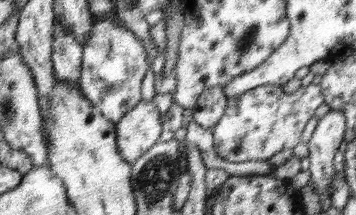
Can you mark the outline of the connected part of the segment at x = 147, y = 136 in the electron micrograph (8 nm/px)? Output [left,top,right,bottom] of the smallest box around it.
[117,101,160,163]

